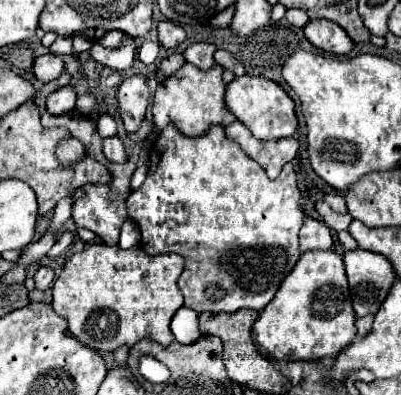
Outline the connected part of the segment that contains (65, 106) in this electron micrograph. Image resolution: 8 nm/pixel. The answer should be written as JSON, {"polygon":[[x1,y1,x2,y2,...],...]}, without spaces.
{"polygon":[[66,86,66,88,60,88,56,92,52,92,48,96,48,112,54,114,54,116,62,116,62,114,68,114,74,110,74,104,76,104,76,92,72,86]]}

